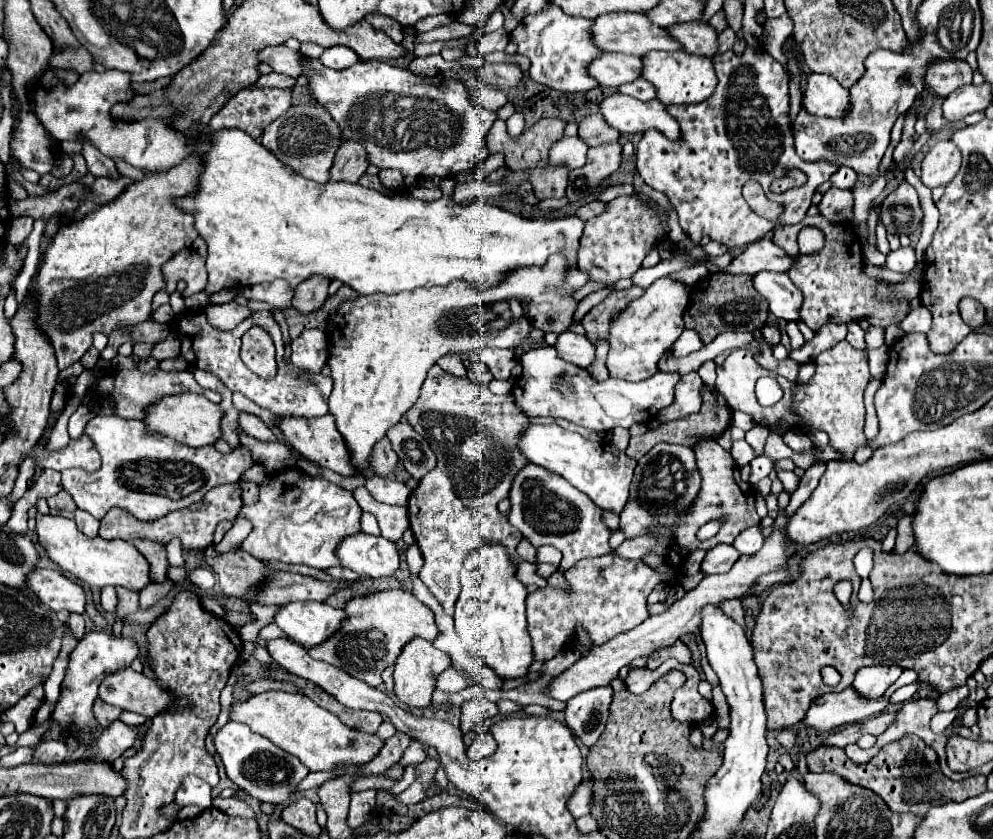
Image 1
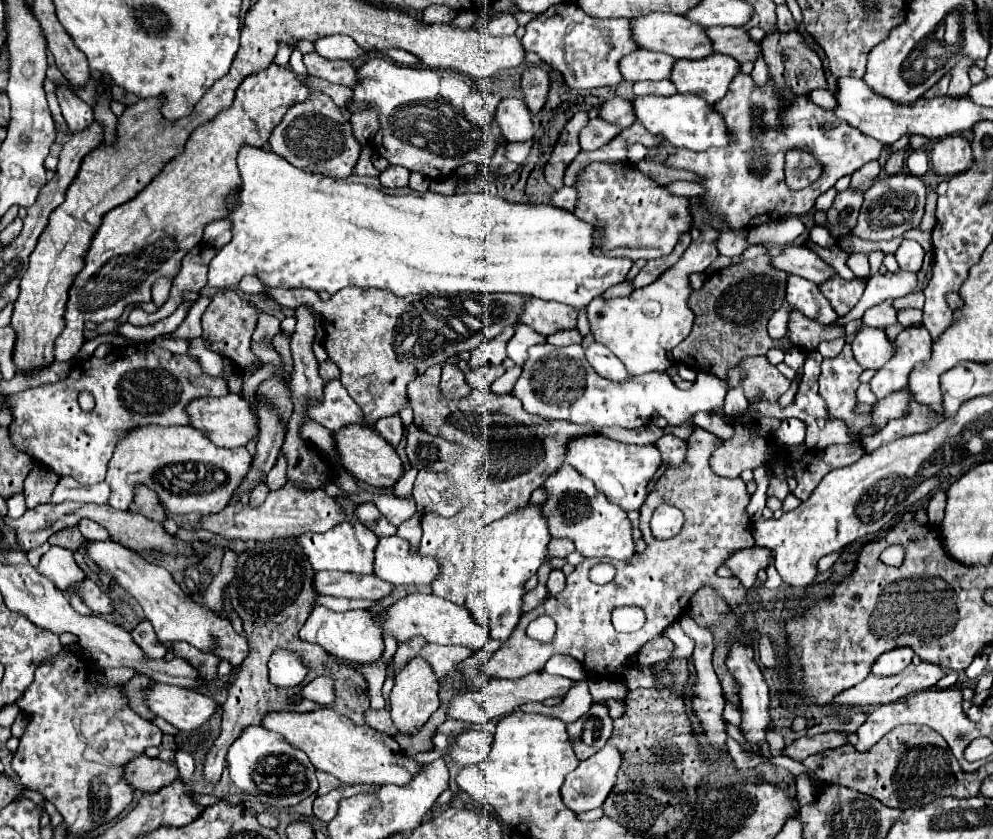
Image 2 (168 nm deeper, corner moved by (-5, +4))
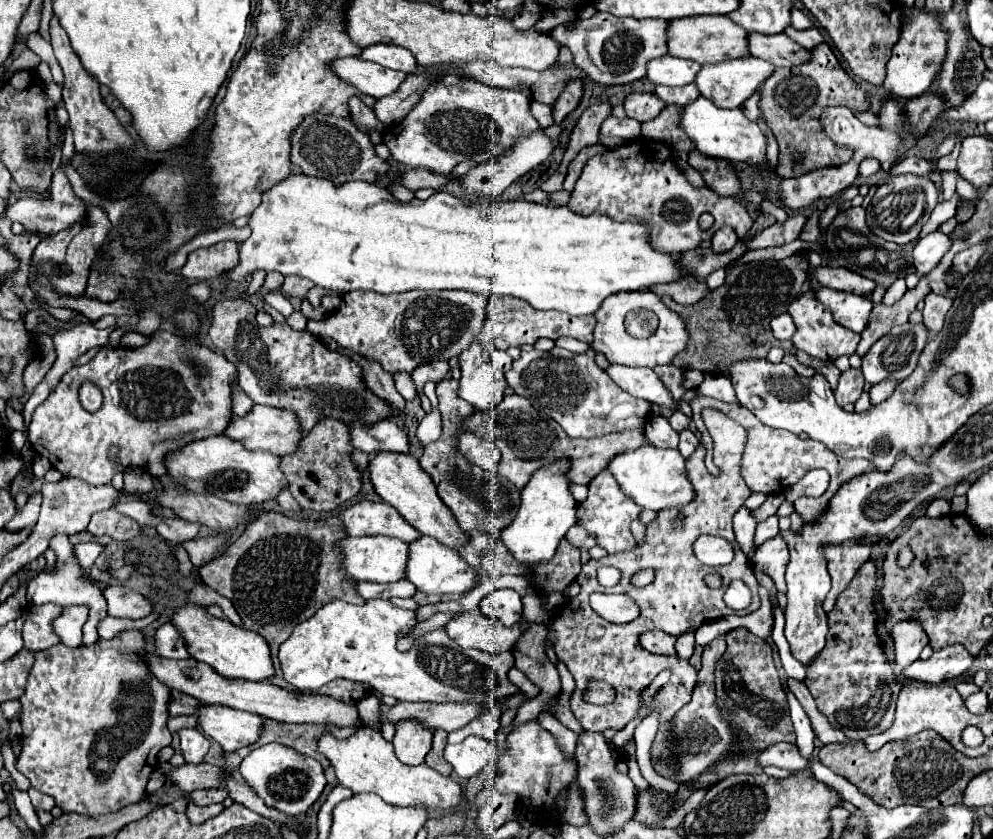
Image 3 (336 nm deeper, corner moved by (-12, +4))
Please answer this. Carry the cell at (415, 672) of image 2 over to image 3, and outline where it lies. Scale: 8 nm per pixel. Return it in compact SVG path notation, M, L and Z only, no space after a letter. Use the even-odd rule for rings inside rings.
M413 720L401 722L395 728L397 728L397 732L393 738L393 746L395 746L397 758L407 766L423 764L427 752L431 750L433 732L429 732L427 728L423 728L421 724L417 724Z

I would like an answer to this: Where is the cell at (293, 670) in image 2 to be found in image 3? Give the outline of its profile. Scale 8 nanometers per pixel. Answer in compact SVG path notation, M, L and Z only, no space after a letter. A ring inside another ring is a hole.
M333 600L319 608L309 620L297 624L291 636L281 644L281 670L285 680L301 690L317 690L331 680L345 678L365 682L373 686L373 690L401 702L477 702L485 706L483 716L477 716L461 730L451 732L447 742L455 744L471 734L495 740L501 702L509 698L513 690L519 690L507 676L513 666L513 654L463 650L445 634L445 628L425 632L407 652L399 652L395 648L397 640L407 638L415 626L417 612L399 608L391 600L369 600L363 606Z

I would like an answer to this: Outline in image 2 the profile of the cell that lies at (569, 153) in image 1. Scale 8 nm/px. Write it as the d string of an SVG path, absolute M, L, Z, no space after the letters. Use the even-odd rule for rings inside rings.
M594 118L580 132L580 148L586 150L586 152L598 150L606 142L610 142L616 134L620 134L620 128L618 126L608 124L608 122L600 120L600 118Z

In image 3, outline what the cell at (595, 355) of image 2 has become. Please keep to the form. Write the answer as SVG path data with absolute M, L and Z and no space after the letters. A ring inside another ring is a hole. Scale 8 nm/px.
M611 364L607 368L607 374L631 396L643 398L663 408L677 410L677 402L673 400L669 388L663 386L663 382L657 378L657 374L651 368L629 368L629 366Z

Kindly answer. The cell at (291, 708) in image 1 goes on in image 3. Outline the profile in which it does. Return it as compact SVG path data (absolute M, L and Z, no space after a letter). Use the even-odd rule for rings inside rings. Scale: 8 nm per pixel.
M359 728L351 738L345 740L325 734L319 740L319 752L329 758L331 766L335 768L337 782L355 794L373 792L393 806L423 806L443 812L453 812L463 800L463 788L451 776L441 776L427 764L403 766L403 762L397 762L393 744L383 740L379 730Z

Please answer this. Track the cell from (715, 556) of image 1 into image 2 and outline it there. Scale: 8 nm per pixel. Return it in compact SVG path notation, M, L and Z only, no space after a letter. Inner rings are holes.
M746 548L746 550L734 550L734 554L730 554L722 566L726 566L746 588L750 588L754 584L754 578L758 574L760 568L766 568L770 558L770 550L768 548Z

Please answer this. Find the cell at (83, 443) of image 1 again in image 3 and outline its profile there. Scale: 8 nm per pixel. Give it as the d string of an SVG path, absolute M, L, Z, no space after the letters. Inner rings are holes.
M159 330L145 346L101 348L91 362L67 370L59 386L49 394L49 398L35 408L33 420L29 424L29 442L33 450L39 456L49 458L53 468L57 468L63 476L77 476L89 484L111 482L115 466L109 462L107 450L113 444L119 446L119 470L125 470L125 466L141 466L141 468L145 466L149 468L151 476L161 478L167 474L167 468L163 466L167 454L179 450L189 442L223 434L223 430L231 420L235 382L237 382L237 370L221 354L209 350L207 346L181 340L173 332ZM191 358L193 362L209 366L209 376L197 378L197 374L193 374ZM83 378L97 382L103 390L103 406L101 410L97 410L97 414L87 412L77 398L77 390Z

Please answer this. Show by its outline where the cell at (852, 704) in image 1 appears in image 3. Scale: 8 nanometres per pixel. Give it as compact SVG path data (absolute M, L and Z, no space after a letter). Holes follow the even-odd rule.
M953 644L933 652L929 660L913 662L911 666L907 666L905 672L911 680L925 684L941 684L961 676L971 666L971 662L973 656L961 644Z

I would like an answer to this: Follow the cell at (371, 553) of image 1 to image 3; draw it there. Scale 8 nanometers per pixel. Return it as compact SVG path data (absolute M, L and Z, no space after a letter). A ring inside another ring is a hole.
M421 536L417 542L409 544L407 580L413 582L417 590L427 594L465 594L479 584L477 572L461 558L457 550L449 550L429 536Z

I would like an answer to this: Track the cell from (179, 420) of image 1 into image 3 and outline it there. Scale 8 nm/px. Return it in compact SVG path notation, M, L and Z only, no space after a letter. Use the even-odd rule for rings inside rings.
M255 404L253 410L245 418L231 420L225 434L231 440L243 442L249 450L269 450L269 452L279 454L279 456L297 452L299 442L305 436L303 428L297 420L297 414L293 414L291 410L281 410L281 408L273 408L273 406L259 406L259 404Z

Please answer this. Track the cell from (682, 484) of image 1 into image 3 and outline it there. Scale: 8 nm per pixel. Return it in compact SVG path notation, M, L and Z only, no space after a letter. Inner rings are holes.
M651 416L645 424L645 436L653 446L661 448L677 448L679 434L671 428L669 420L663 416Z

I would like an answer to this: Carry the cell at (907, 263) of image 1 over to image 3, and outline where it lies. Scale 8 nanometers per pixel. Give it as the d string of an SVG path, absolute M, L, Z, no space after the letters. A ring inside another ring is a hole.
M931 232L927 234L923 240L917 242L915 252L913 252L913 262L919 274L927 274L931 272L941 258L945 256L945 252L951 248L951 238L943 232Z

